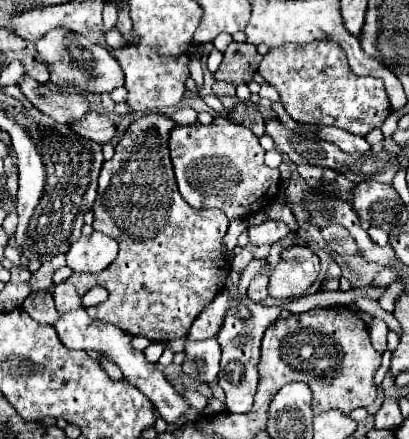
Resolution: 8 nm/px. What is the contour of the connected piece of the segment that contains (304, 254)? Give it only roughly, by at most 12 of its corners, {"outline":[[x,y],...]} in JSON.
{"outline":[[307,246],[281,252],[269,278],[279,300],[305,296],[319,276]]}

